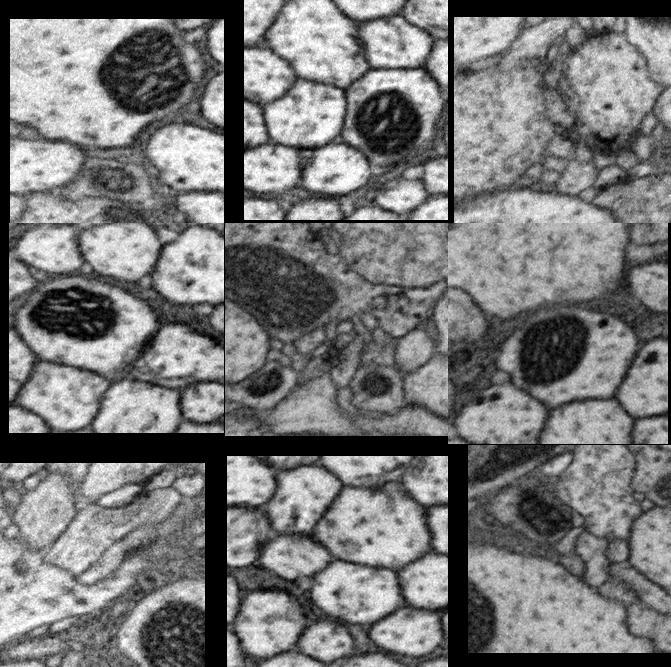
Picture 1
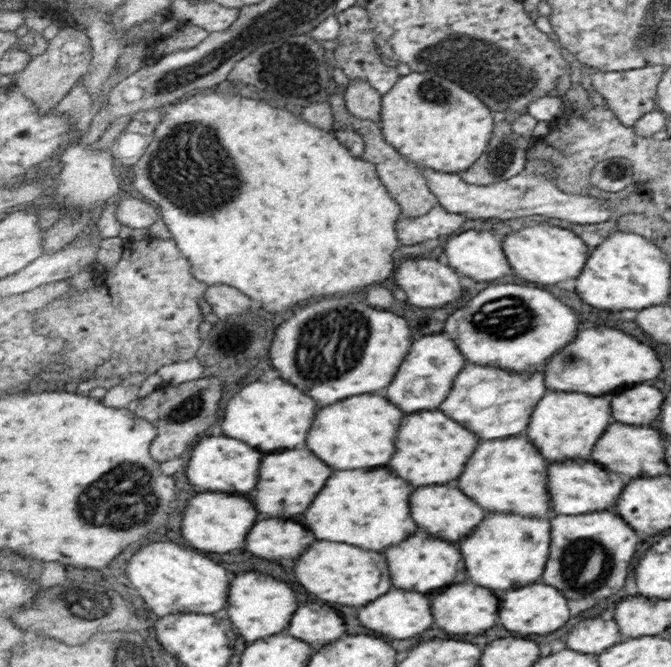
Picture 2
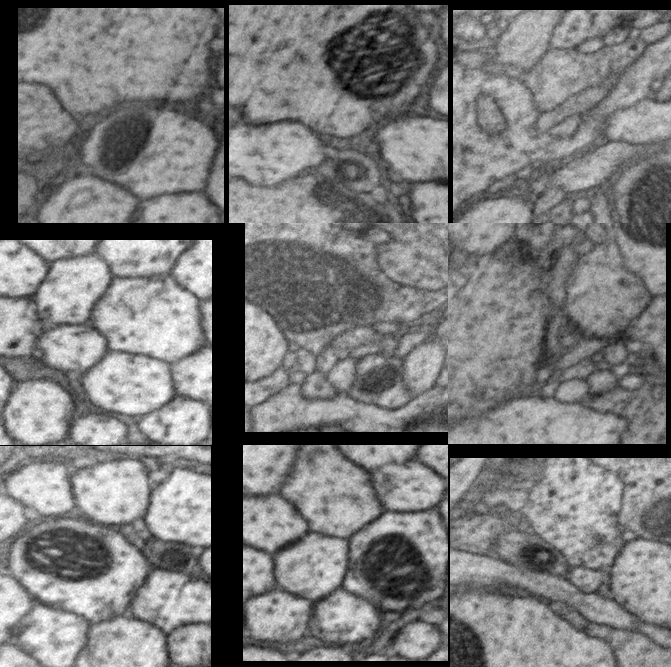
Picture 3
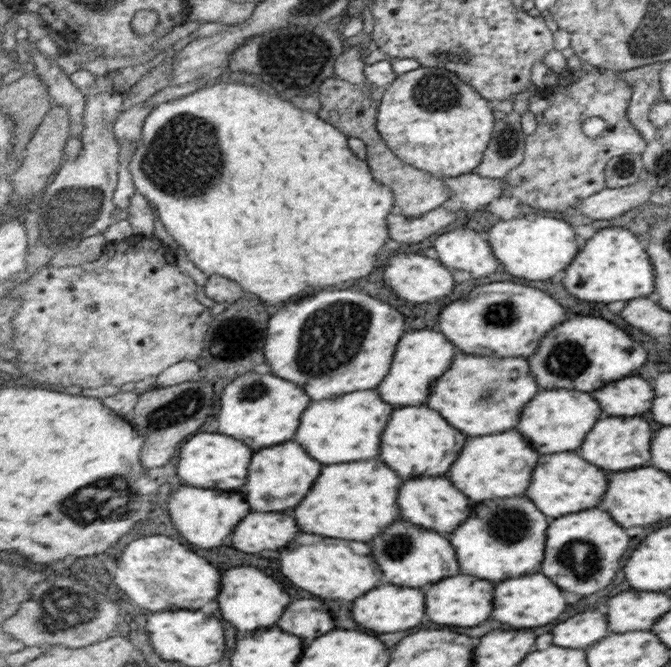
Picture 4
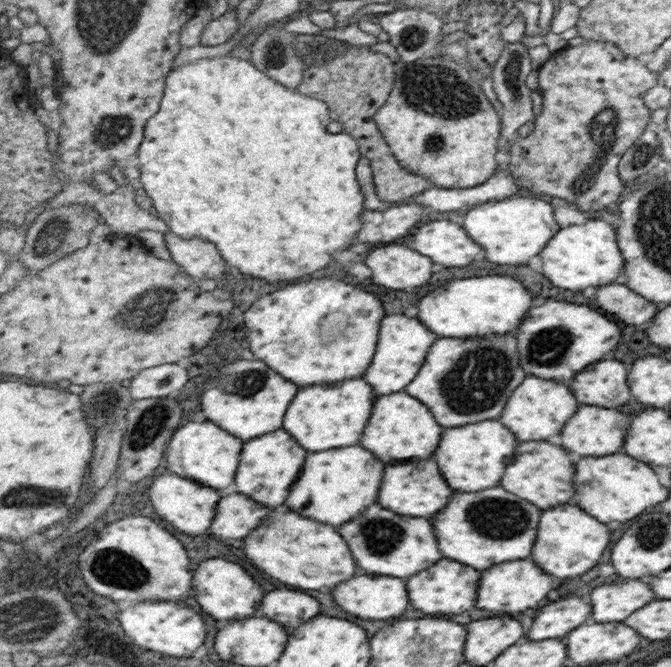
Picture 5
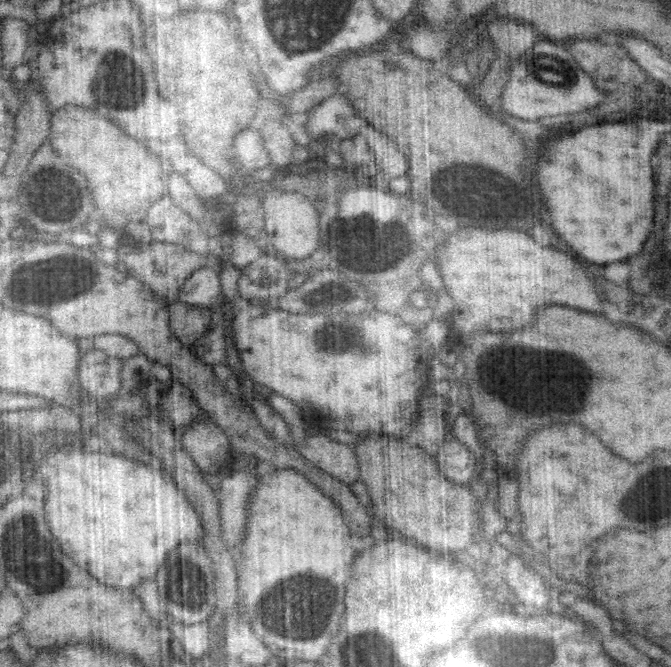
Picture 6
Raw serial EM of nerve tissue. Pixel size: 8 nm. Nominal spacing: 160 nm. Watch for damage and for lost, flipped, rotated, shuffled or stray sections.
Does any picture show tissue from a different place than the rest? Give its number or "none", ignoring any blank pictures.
6

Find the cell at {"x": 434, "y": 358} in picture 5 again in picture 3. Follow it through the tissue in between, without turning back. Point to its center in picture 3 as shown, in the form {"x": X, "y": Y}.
{"x": 57, "y": 637}

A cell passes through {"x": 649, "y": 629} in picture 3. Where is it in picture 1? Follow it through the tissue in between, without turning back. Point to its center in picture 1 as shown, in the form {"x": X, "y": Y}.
{"x": 266, "y": 389}

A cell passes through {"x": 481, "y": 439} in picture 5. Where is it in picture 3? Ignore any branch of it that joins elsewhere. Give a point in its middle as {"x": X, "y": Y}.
{"x": 339, "y": 498}

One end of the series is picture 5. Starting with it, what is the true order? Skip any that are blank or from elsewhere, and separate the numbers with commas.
5, 4, 2, 1, 3

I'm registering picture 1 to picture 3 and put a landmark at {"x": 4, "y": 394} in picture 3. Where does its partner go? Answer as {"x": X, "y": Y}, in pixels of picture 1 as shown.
{"x": 242, "y": 610}

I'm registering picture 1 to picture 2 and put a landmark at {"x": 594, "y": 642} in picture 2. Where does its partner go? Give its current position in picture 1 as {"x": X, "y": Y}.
{"x": 390, "y": 195}

